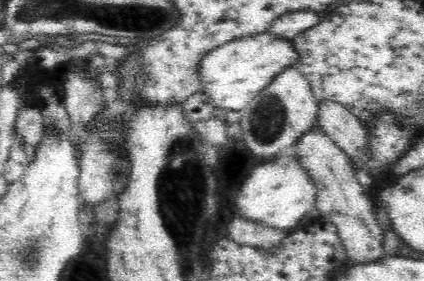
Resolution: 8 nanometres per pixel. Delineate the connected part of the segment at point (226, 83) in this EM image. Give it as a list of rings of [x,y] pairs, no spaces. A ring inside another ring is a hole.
[[[267,32],[248,35],[224,43],[201,59],[197,73],[201,91],[209,94],[218,113],[240,114],[250,101],[259,95],[285,67],[300,65],[299,54],[292,40]]]

